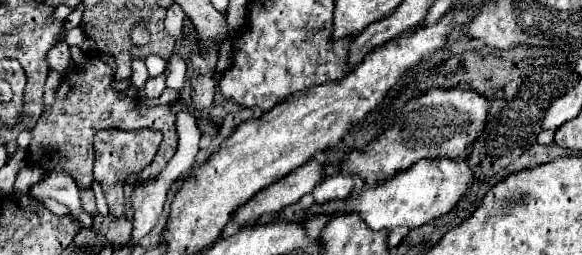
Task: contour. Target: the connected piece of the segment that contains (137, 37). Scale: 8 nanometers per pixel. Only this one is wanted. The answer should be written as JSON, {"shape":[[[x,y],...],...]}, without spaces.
{"shape":[[[140,20],[132,30],[130,30],[130,38],[134,46],[146,46],[146,42],[150,42],[150,30],[146,26],[144,20]]]}

